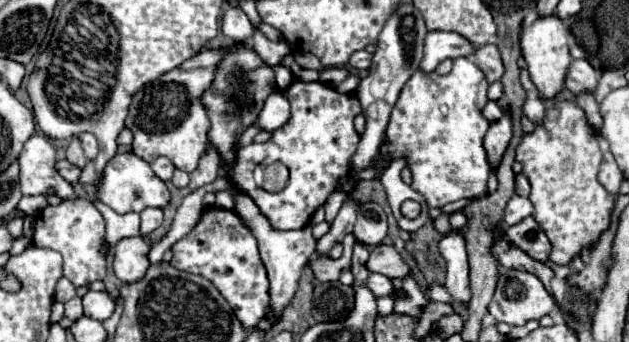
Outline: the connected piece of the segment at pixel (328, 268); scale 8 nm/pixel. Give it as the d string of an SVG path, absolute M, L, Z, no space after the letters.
M351 233L345 236L343 245L343 255L339 259L331 259L331 257L317 258L310 260L310 267L313 269L313 275L317 281L327 283L327 281L337 281L341 271L351 269L353 241L355 236Z

